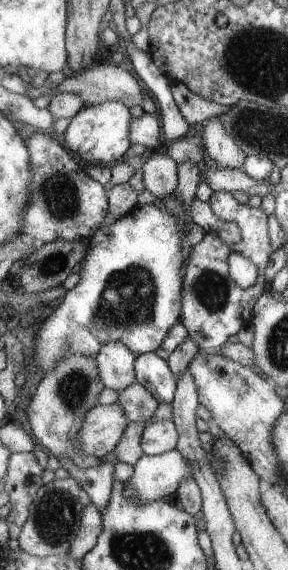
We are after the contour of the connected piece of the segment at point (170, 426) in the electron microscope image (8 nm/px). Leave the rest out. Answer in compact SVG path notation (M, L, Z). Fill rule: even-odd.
M158 420L148 424L141 438L143 454L159 455L176 448L179 434L172 421Z

